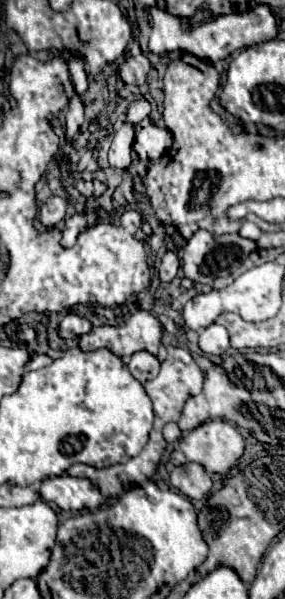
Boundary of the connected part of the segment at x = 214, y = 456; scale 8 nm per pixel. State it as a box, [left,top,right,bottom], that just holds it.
[179,419,245,475]

